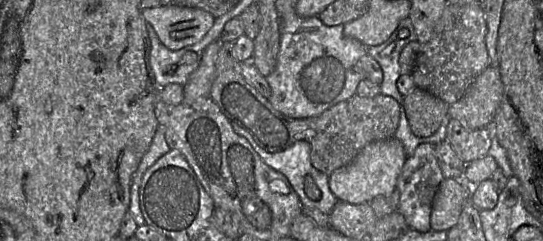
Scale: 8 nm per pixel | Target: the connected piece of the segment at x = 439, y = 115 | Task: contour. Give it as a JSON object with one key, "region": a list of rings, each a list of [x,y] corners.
{"region":[[[419,88],[404,96],[401,106],[412,133],[417,137],[431,136],[448,117],[449,105]]]}

